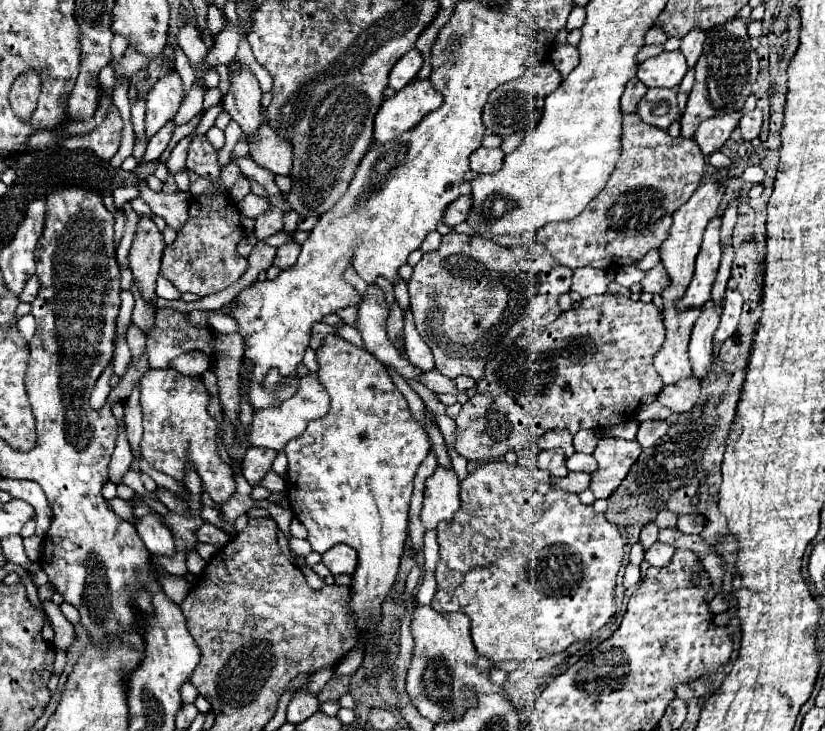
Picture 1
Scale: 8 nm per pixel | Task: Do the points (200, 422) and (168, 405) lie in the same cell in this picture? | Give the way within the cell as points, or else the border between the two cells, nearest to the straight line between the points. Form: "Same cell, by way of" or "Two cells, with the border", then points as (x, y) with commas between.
Same cell, by way of (188, 416)

